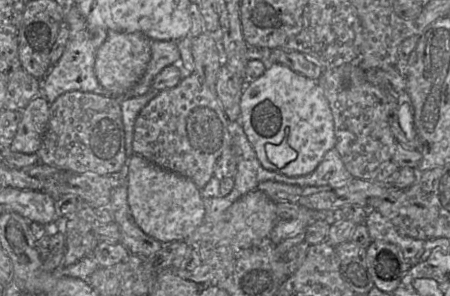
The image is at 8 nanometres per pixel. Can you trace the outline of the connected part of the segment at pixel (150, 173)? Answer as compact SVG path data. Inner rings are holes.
M140 155L128 158L125 168L128 204L136 224L159 242L185 240L203 223L204 204L194 182L180 174L166 170Z

